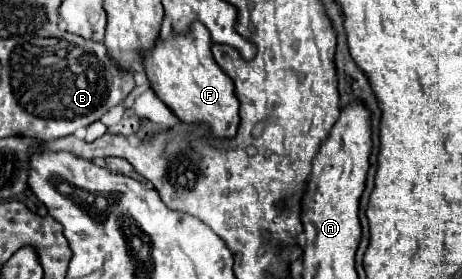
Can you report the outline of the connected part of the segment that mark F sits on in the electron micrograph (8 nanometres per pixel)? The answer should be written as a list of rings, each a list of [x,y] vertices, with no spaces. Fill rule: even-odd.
[[[195,22],[195,26],[191,26],[189,34],[171,34],[167,40],[157,40],[155,48],[145,54],[143,66],[145,66],[147,78],[149,78],[155,94],[171,108],[171,112],[181,122],[205,124],[213,138],[233,138],[239,128],[239,98],[235,96],[233,80],[217,66],[209,48],[211,48],[209,30],[205,26],[201,26],[201,22]]]

